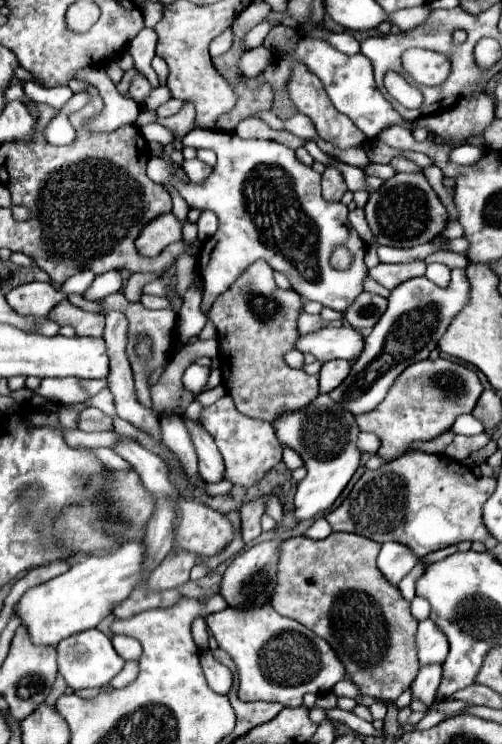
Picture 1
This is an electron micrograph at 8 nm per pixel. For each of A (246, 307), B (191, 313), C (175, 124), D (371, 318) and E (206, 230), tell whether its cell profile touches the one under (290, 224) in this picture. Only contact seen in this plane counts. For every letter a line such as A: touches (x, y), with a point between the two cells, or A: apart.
A: touches (238, 277)
B: touches (201, 295)
C: touches (187, 133)
D: touches (352, 301)
E: touches (218, 222)

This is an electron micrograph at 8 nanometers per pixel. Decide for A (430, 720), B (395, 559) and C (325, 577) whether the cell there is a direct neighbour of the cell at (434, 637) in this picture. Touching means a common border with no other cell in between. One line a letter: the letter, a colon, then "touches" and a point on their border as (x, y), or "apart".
A: apart
B: apart
C: touches (415, 644)

